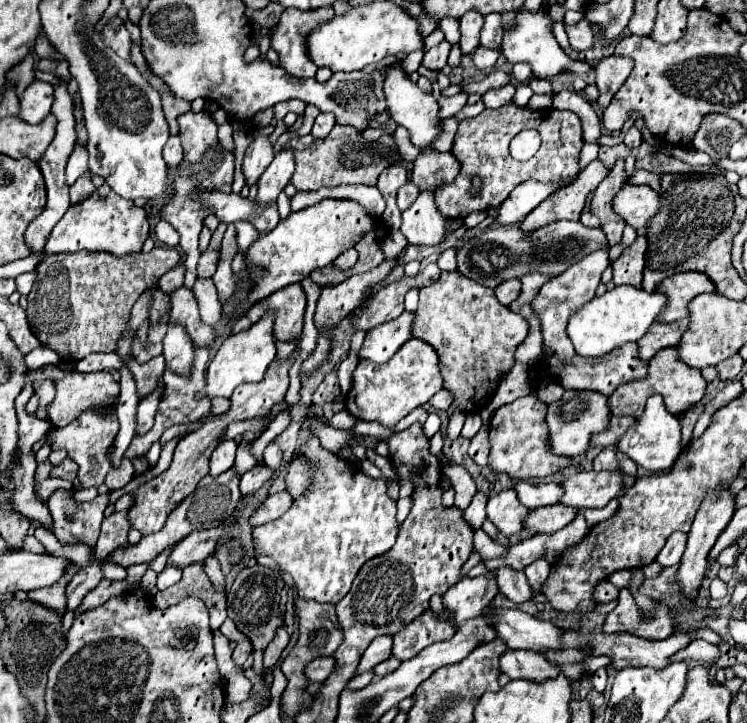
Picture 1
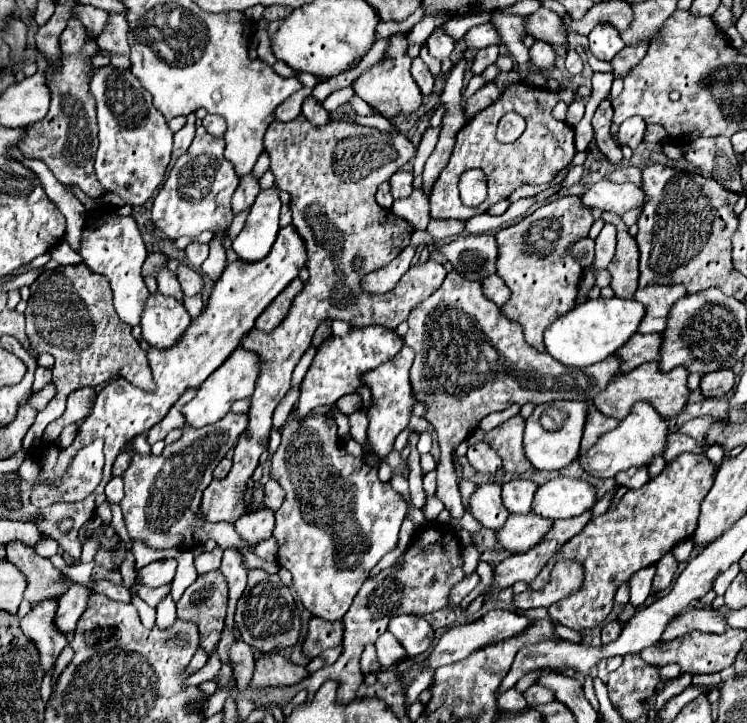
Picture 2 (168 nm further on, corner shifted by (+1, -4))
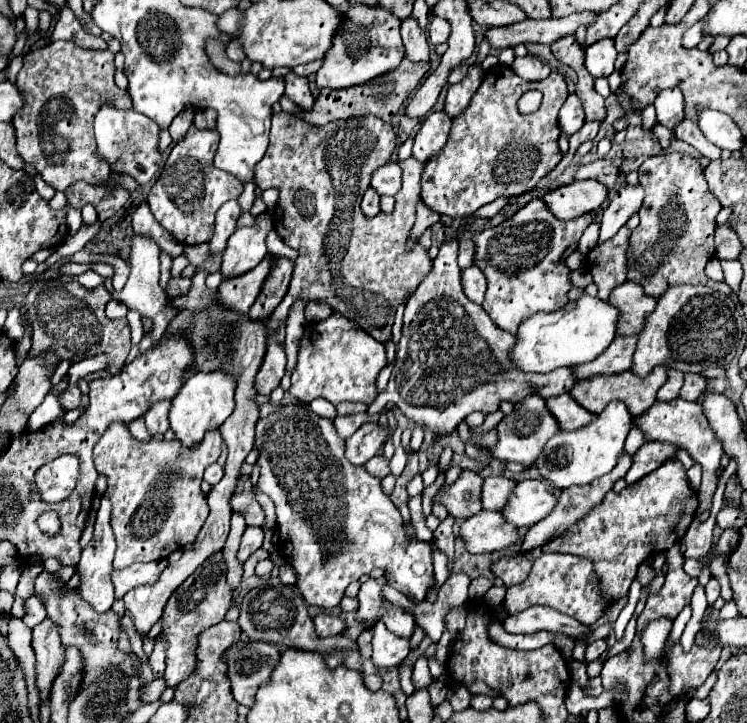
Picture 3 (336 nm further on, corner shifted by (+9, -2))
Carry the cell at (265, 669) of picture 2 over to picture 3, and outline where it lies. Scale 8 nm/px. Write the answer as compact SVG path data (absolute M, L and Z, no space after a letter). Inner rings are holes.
M245 639L237 641L225 657L237 703L253 707L257 689L271 679L271 673L279 663L281 653L275 645Z

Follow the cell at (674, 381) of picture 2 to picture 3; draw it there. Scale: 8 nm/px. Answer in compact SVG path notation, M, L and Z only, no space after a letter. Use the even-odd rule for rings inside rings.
M661 365L657 369L653 369L647 377L637 377L633 375L631 371L623 371L623 373L615 373L615 375L601 375L601 377L589 377L589 379L583 379L579 381L573 389L571 389L571 395L591 413L601 413L601 409L607 407L607 403L619 399L619 401L625 401L629 413L633 413L633 417L645 413L655 401L657 401L657 391L665 385L667 381L667 371L669 367Z

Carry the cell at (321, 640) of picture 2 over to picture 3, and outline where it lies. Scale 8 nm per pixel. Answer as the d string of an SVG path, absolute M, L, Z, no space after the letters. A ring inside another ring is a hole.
M319 613L315 617L315 631L319 637L333 637L339 635L345 629L345 621L339 617L331 617L325 613Z

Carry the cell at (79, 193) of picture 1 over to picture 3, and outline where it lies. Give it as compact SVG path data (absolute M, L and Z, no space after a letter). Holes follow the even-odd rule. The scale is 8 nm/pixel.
M51 41L25 55L17 85L25 93L27 105L13 117L17 151L57 191L65 191L77 181L89 185L105 185L109 181L109 165L95 153L93 117L101 105L101 97L113 97L121 109L131 107L131 97L117 89L113 73L111 51L85 49L73 41Z

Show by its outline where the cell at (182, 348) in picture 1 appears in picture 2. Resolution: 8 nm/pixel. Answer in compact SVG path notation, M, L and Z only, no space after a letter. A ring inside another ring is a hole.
M149 293L145 309L141 313L143 339L157 349L167 349L179 341L183 331L189 327L191 315L183 303L163 293Z

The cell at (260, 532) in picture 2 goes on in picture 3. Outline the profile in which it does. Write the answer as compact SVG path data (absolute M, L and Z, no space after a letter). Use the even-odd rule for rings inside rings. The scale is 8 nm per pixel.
M247 527L241 537L241 547L237 553L237 559L243 563L253 551L257 551L263 543L263 529L261 527Z

